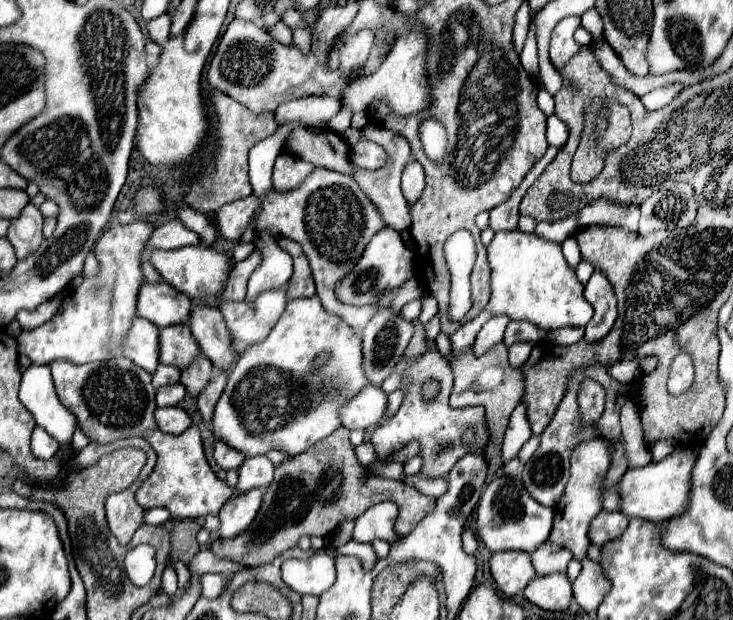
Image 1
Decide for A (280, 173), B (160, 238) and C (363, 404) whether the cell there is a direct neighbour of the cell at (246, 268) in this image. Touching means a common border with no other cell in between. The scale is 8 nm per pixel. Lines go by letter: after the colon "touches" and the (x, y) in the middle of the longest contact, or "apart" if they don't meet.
A: apart
B: apart
C: apart

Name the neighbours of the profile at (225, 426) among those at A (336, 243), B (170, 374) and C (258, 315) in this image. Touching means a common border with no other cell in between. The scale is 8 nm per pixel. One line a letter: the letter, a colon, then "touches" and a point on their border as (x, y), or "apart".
A: touches (336, 314)
B: apart
C: touches (269, 332)

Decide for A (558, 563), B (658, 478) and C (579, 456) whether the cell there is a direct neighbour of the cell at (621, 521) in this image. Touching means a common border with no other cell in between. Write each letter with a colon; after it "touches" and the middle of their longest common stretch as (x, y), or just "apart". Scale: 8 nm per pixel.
A: apart
B: touches (624, 514)
C: touches (588, 527)

